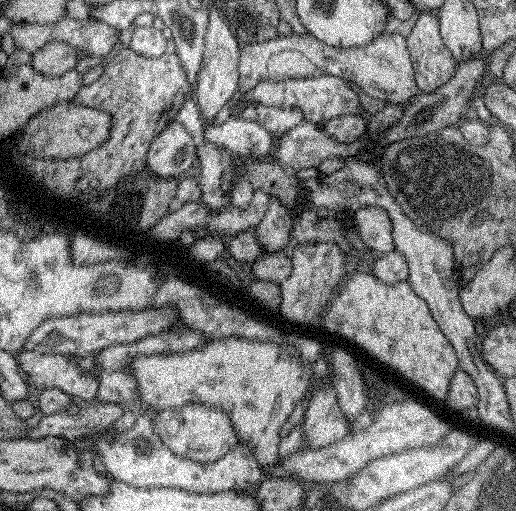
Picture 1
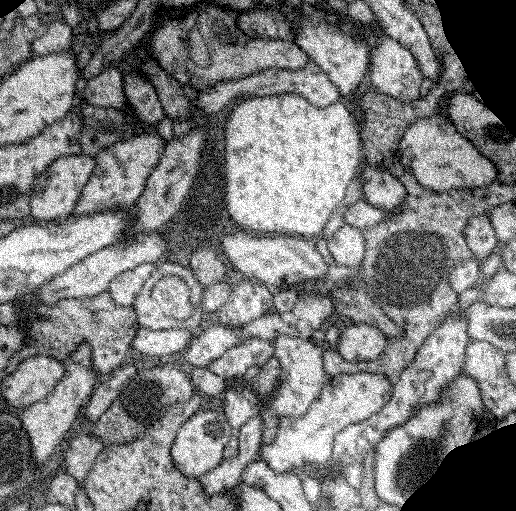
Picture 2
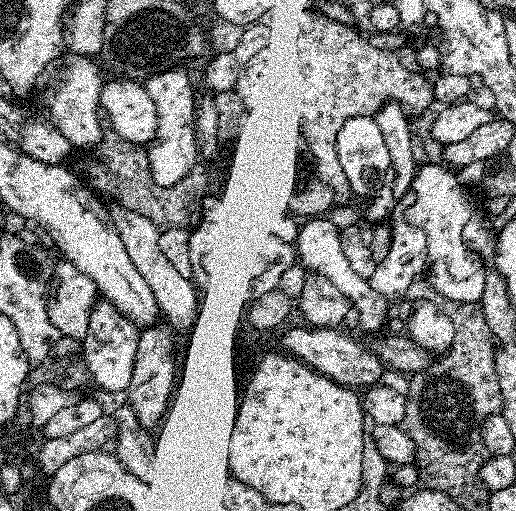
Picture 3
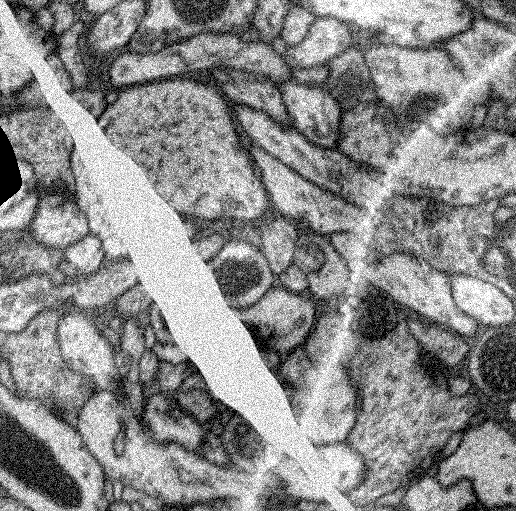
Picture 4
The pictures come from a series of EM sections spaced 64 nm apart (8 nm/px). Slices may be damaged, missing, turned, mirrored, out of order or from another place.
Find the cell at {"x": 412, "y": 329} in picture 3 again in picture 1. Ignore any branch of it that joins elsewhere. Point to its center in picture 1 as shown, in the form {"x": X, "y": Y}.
{"x": 349, "y": 129}

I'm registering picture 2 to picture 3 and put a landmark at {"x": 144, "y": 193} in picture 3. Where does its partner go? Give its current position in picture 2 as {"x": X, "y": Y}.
{"x": 75, "y": 317}

